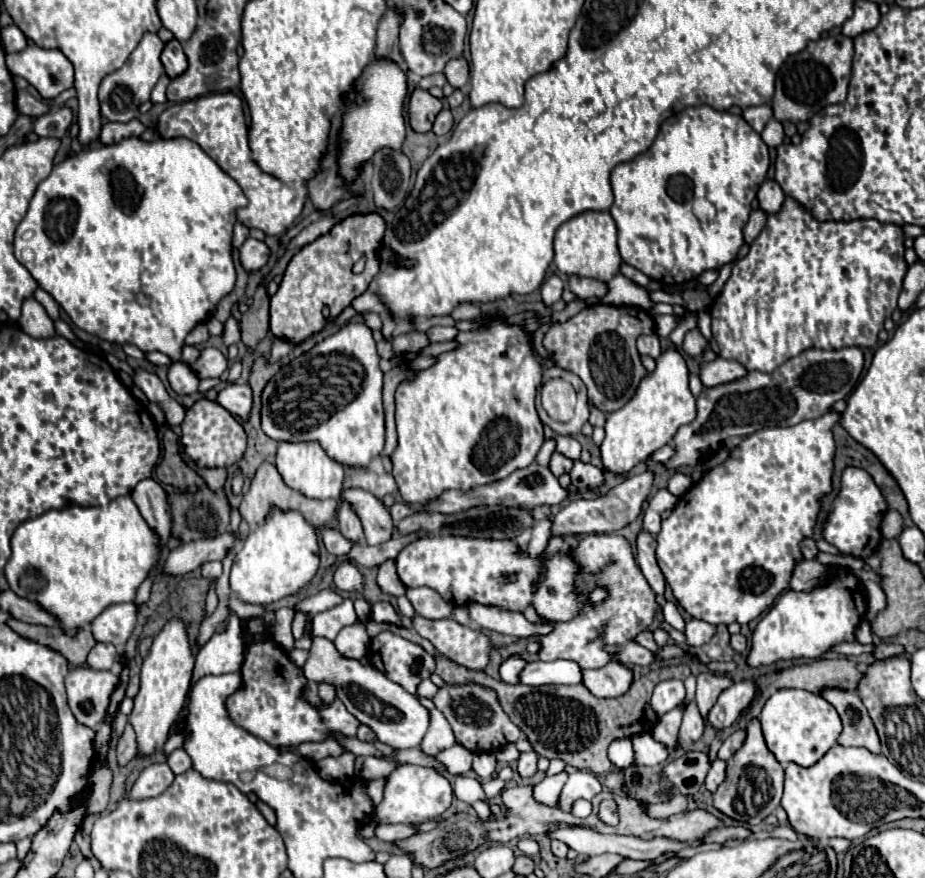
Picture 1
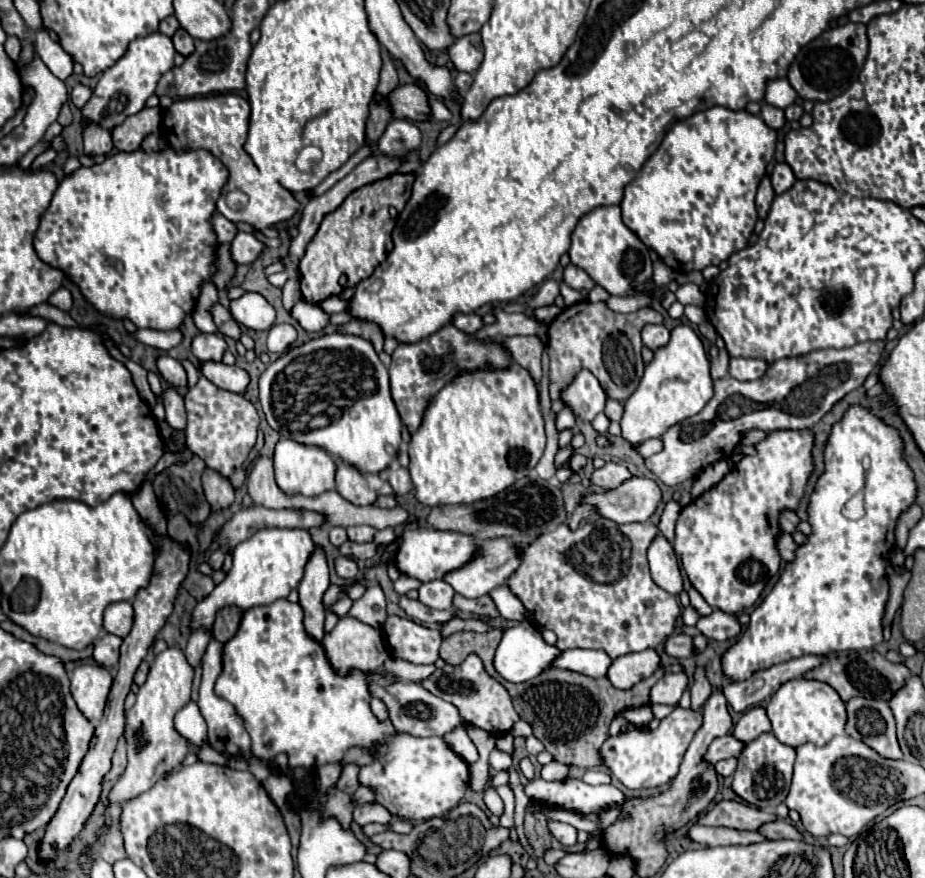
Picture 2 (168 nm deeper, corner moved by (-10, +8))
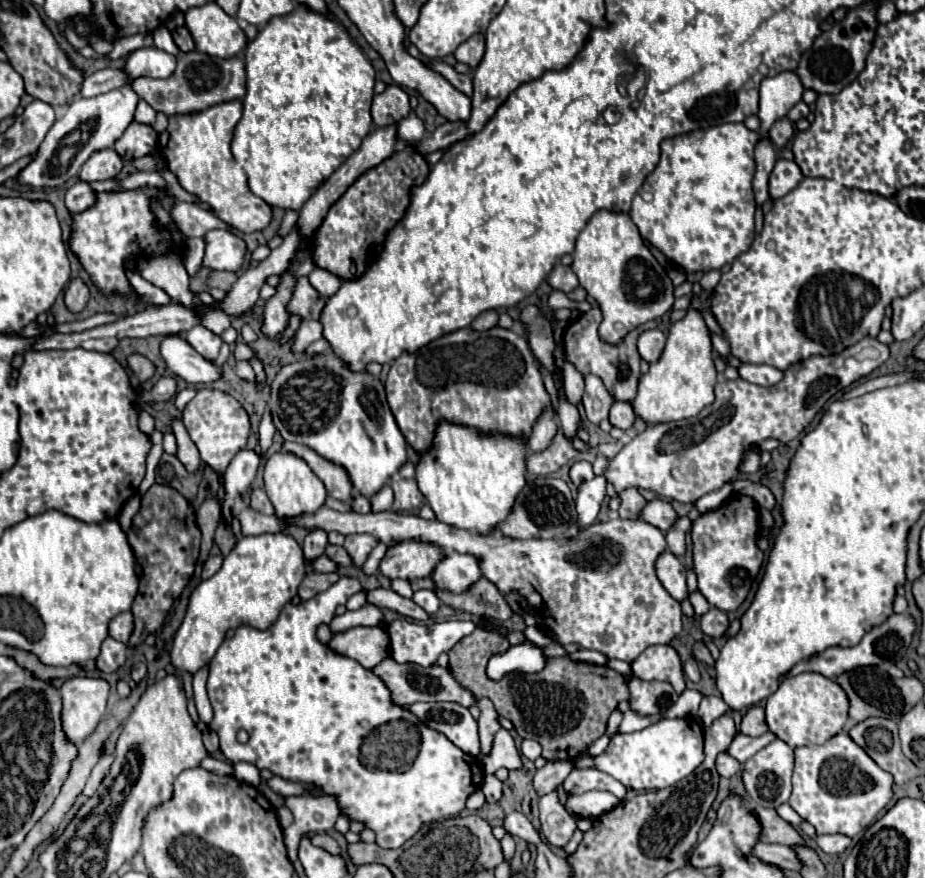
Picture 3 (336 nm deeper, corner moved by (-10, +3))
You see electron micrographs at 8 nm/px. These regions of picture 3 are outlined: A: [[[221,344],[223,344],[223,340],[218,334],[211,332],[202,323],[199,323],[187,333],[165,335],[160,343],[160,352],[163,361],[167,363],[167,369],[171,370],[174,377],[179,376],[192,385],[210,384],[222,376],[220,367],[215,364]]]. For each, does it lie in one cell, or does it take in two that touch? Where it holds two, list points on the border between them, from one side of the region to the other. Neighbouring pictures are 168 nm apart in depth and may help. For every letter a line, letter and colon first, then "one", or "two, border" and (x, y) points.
A: two, border (183, 334), (182, 336), (194, 349), (214, 363)

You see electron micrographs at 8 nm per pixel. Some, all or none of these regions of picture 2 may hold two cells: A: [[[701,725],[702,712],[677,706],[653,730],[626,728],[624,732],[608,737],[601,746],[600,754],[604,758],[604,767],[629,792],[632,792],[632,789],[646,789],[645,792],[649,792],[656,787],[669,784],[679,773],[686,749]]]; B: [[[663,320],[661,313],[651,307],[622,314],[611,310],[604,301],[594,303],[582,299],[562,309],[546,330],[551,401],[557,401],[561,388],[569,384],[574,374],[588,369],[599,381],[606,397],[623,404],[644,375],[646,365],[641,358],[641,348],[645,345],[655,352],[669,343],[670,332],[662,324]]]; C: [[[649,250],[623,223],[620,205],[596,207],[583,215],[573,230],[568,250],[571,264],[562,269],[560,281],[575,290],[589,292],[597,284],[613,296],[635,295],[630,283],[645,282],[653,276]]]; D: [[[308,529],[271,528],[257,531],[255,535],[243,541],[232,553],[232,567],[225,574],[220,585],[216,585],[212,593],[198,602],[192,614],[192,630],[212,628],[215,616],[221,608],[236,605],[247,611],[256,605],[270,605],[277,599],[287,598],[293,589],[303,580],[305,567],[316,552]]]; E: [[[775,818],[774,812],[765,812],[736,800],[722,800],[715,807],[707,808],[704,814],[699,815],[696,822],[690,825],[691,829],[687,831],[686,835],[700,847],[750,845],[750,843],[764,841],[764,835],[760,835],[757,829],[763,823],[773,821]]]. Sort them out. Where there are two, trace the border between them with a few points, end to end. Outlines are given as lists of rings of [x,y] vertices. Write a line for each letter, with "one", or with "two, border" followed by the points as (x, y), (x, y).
A: one
B: two, border (661, 324), (648, 323), (641, 330), (640, 336), (643, 345)
C: two, border (571, 264), (582, 268), (596, 283)
D: one
E: two, border (695, 823), (726, 827), (756, 831)

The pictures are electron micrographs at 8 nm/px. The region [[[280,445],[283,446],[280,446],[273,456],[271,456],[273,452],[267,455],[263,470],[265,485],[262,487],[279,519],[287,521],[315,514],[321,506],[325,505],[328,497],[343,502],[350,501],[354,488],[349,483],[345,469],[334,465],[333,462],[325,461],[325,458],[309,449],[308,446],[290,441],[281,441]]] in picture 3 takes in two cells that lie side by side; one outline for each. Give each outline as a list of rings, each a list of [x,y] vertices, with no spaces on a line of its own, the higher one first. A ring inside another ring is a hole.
[[[281,441],[280,445],[283,445],[280,446],[281,451],[295,454],[295,456],[301,458],[301,461],[306,462],[310,470],[323,482],[328,497],[343,502],[350,501],[354,493],[354,488],[349,483],[349,477],[345,469],[334,465],[333,462],[325,461],[325,458],[322,458],[317,452],[309,449],[308,446],[290,441]]]
[[[277,449],[277,452],[273,456],[271,456],[272,453],[267,455],[265,469],[263,470],[263,482],[265,482],[265,485],[262,488],[267,493],[275,515],[279,519],[287,521],[297,517],[304,517],[304,515],[315,514],[317,510],[320,510],[321,506],[325,505],[325,501],[328,498],[323,482],[310,470],[306,462],[301,461],[301,458],[298,458],[295,454],[285,453],[281,449]]]

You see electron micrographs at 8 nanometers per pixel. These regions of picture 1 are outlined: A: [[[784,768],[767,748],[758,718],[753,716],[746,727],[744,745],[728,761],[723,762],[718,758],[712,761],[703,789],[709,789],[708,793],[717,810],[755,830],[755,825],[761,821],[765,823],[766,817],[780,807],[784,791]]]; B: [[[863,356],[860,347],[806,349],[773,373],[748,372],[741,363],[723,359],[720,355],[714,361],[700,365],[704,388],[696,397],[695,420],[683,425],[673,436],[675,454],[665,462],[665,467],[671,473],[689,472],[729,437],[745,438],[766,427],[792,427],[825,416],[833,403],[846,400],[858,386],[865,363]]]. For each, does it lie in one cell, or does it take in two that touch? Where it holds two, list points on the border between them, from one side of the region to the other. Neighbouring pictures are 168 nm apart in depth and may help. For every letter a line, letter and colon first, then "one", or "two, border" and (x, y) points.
A: two, border (726, 762), (725, 776), (711, 795)
B: two, border (748, 372), (743, 377), (735, 380), (704, 388)

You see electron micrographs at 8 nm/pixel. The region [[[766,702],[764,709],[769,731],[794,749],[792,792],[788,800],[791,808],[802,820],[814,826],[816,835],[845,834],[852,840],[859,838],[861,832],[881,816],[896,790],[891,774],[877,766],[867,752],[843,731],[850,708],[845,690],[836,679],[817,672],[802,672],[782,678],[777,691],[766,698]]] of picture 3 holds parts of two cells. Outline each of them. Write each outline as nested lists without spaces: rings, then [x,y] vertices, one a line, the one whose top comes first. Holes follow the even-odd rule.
[[[802,672],[782,678],[777,691],[766,698],[766,702],[764,709],[769,731],[793,749],[819,746],[839,734],[847,722],[850,708],[847,693],[836,679],[817,672]]]
[[[845,731],[835,734],[825,744],[815,747],[801,746],[794,749],[794,770],[792,773],[792,792],[788,800],[791,808],[813,825],[816,835],[845,834],[855,840],[869,825],[876,822],[883,809],[895,793],[893,778],[869,757],[861,746],[853,742]]]

